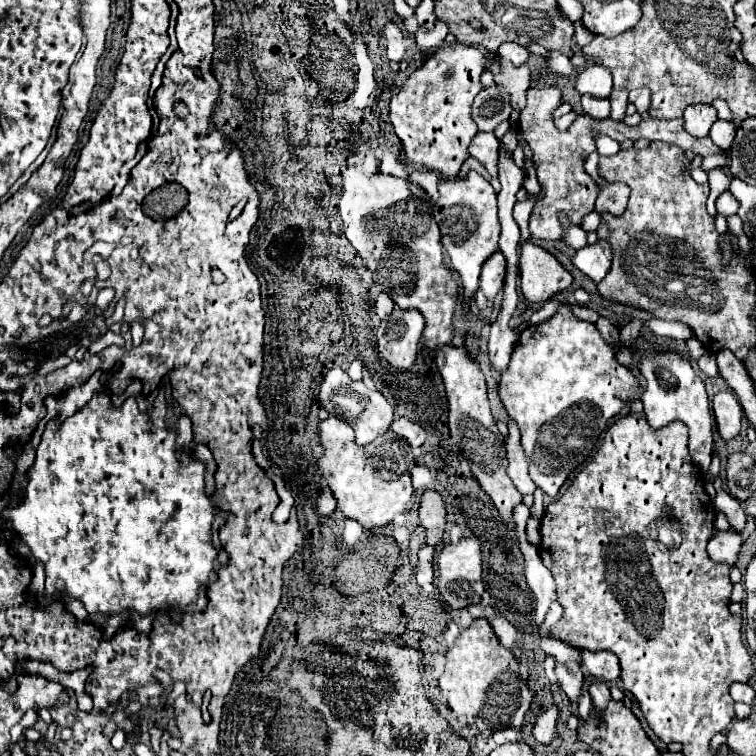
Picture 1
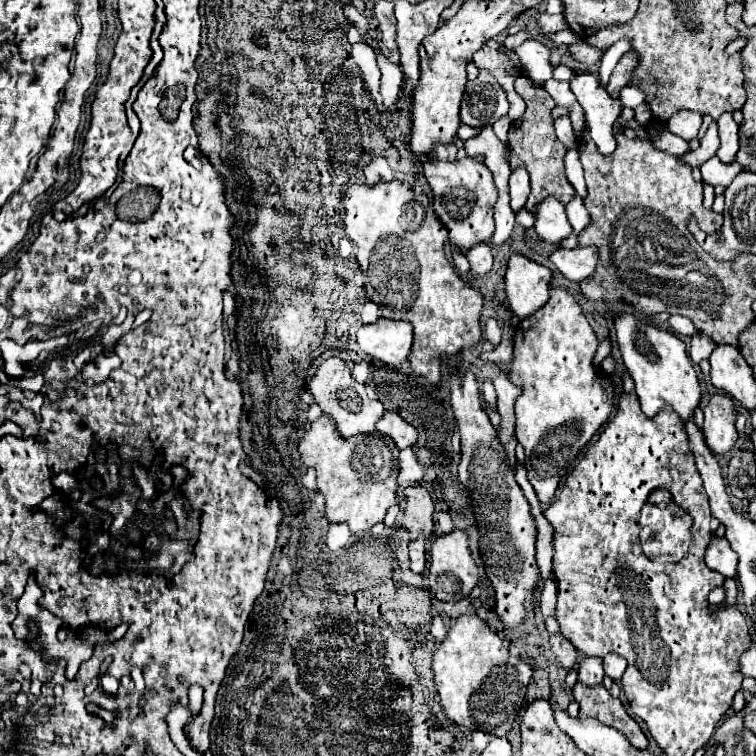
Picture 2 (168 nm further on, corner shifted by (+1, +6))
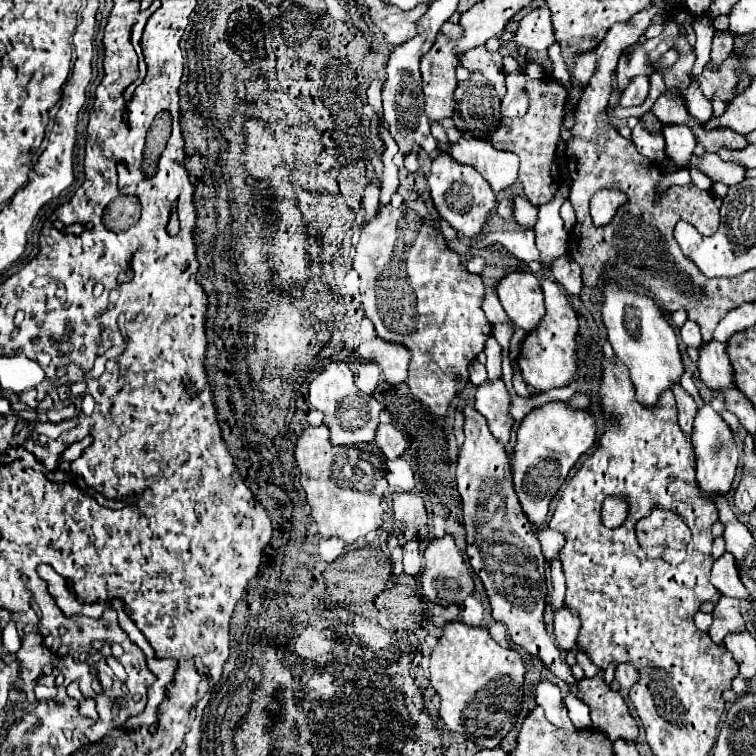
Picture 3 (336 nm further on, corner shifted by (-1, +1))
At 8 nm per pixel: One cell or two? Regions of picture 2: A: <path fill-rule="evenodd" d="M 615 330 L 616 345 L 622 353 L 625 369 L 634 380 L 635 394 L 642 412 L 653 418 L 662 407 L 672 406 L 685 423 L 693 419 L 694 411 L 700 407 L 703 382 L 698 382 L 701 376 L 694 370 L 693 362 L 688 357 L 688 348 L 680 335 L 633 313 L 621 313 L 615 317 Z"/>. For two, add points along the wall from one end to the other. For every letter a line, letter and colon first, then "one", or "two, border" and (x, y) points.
A: one

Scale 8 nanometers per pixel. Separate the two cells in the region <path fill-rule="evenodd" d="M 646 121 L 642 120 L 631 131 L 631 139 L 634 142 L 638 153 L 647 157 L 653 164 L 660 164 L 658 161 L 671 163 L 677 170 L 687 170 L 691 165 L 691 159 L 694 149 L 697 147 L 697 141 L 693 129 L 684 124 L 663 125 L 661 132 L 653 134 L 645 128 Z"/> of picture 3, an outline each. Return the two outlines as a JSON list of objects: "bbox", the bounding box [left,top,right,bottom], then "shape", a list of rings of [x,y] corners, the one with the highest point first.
[{"bbox":[631,120,666,164],"shape":[[[642,120],[631,131],[631,139],[634,142],[638,153],[647,157],[653,164],[660,164],[658,161],[666,162],[666,154],[664,152],[665,141],[661,132],[653,134],[645,128],[646,121]]]},{"bbox":[661,124,697,170],"shape":[[[684,124],[663,125],[661,129],[668,163],[677,170],[689,169],[694,149],[697,147],[693,129]]]}]

